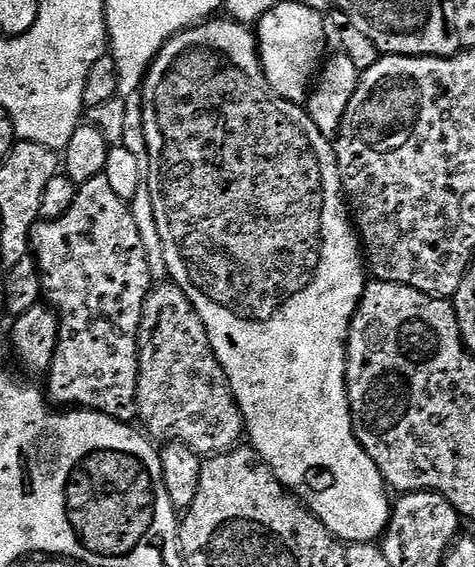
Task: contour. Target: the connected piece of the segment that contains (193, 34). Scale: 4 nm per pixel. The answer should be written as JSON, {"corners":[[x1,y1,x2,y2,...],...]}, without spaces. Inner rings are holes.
{"corners":[[206,20,201,22,200,25,192,26,187,30,182,31,180,34,174,35,172,39,158,52,157,57,152,62,151,67,147,75,145,75,145,81,143,85,143,128,147,132,147,148,149,150,159,150,161,146,161,140,165,138,165,130,167,128,179,128,179,130,185,130,185,124,183,120,199,120,199,168,197,168,197,174,199,174,199,186,183,186,183,202,179,202,175,196,169,194,169,190,163,190,165,186,161,186,161,194,165,196,165,210,171,210,169,212,169,222,159,223,159,236,161,237,161,247,165,253,165,269,168,277,177,285,180,290,191,300,191,304,199,316,203,320,203,324,207,328,207,334,211,340,211,346,215,352,215,356,219,360,219,364,223,368,223,372,227,376,229,381,229,387,231,392,235,396,237,401,237,407,241,409,241,415,245,417,245,429,247,431,247,438,250,438,252,449,256,450,260,454,261,459,277,473,277,479,279,479,285,487,290,491,295,492,296,497,300,498,302,502,308,506,309,511,314,514,315,517,326,526,330,532,336,538,341,539,342,542,348,544,350,542,377,542,378,539,384,535,385,531,389,528,389,520,391,517,391,497,389,498,390,491,387,489,387,483,385,477,381,475,381,469,375,464,375,460,371,460,371,456,365,449,362,448,361,442,357,438,357,433,353,430,353,413,349,407,349,393,347,392,347,384,345,383,345,377,347,376,347,348,349,347,349,325,351,320,355,316,357,306,361,303,361,297,365,291,365,283,367,281,367,262,363,257,363,243,355,229,354,223,351,221,350,211,347,209,347,195,341,184,341,168,337,164,337,151,334,143,323,133,317,125,311,120,308,109,304,105,288,102,283,96,279,96,271,88,271,84,267,80,264,68,261,66,261,55,257,49,257,39,254,31,250,29,248,25,242,25,234,20,224,20,225,22,215,22,217,20]]}

